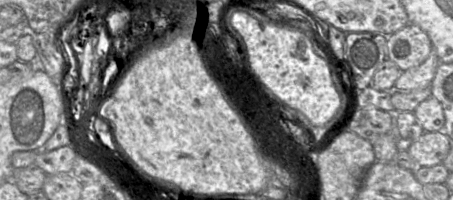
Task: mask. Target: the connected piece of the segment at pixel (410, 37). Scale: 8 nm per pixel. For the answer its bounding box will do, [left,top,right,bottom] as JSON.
[387,23,431,71]

